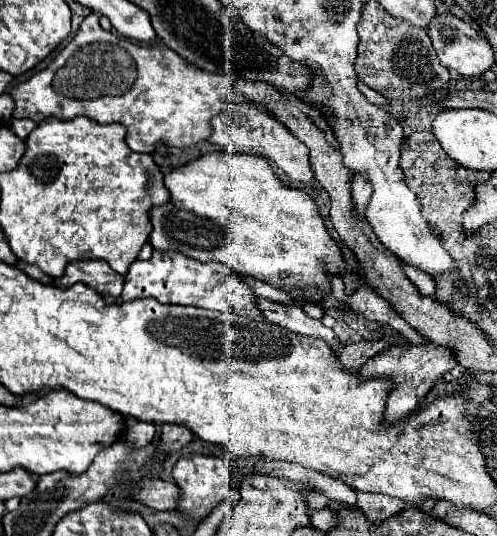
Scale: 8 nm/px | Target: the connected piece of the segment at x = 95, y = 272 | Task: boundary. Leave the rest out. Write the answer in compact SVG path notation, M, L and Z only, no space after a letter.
M76 260L66 266L64 276L54 280L56 286L72 286L76 282L94 288L106 302L118 302L124 276L118 276L104 260Z

